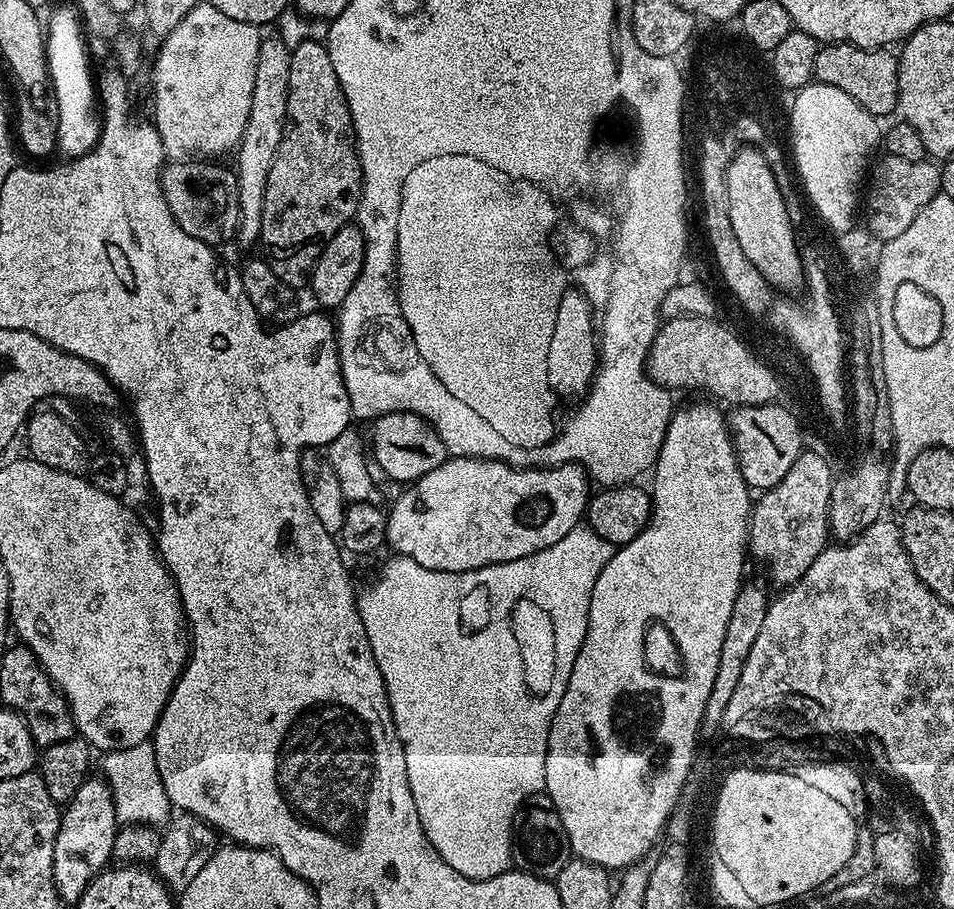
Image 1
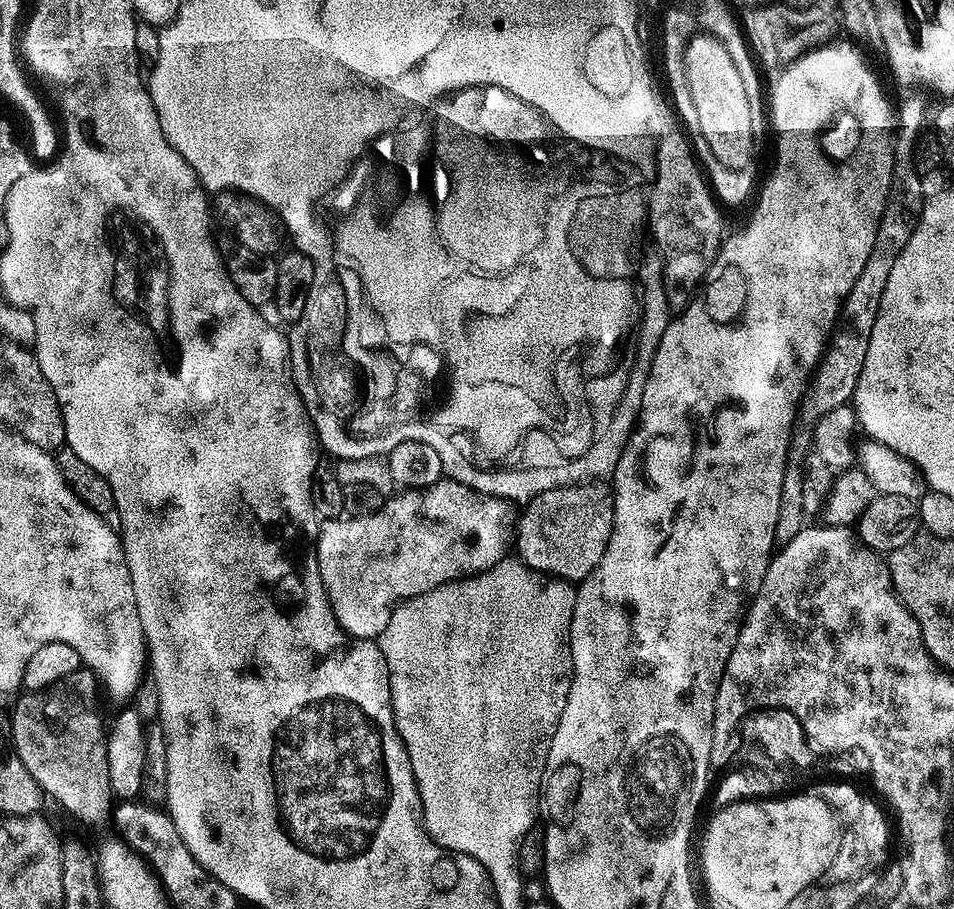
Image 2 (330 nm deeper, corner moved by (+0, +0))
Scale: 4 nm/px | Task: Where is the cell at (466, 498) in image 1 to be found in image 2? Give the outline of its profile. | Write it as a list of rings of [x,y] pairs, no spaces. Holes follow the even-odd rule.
[[[441,478],[437,484],[429,488],[397,491],[391,498],[385,499],[384,505],[374,514],[323,521],[320,525],[320,537],[316,540],[316,557],[318,558],[318,570],[322,574],[322,586],[326,590],[330,606],[334,610],[334,618],[343,626],[349,637],[358,640],[376,640],[382,634],[382,630],[386,630],[386,622],[390,622],[390,614],[396,605],[403,604],[404,601],[414,598],[418,594],[426,594],[443,584],[449,584],[451,580],[462,580],[490,570],[490,566],[494,566],[499,560],[505,559],[509,555],[510,545],[514,540],[514,511],[512,512],[512,508],[513,505],[502,498],[487,496],[457,480]]]

